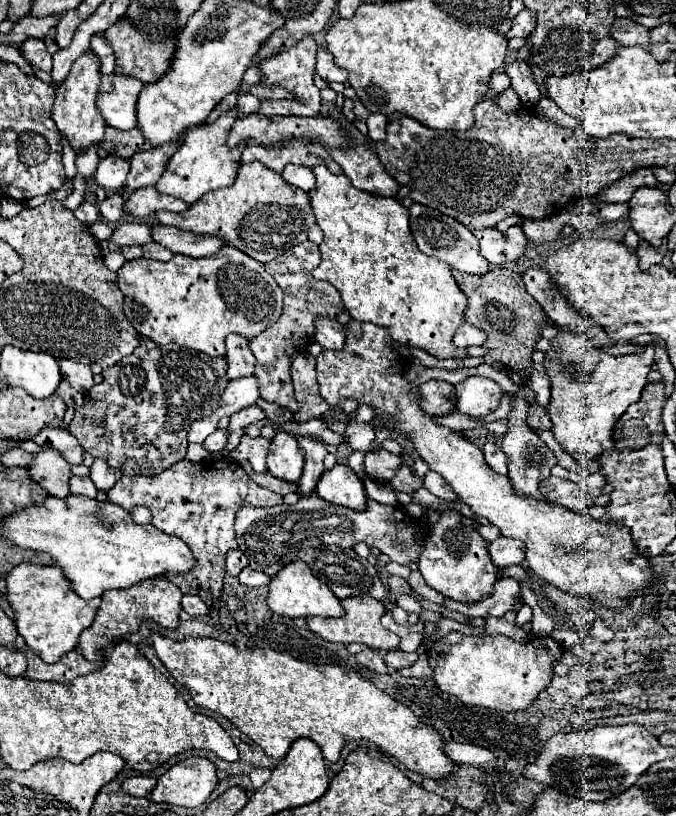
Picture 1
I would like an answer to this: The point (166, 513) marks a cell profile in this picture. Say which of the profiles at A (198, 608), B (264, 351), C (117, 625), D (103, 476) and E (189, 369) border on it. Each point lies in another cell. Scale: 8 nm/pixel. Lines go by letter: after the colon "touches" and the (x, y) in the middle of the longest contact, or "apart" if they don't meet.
A: touches (199, 598)
B: apart
C: touches (174, 584)
D: touches (115, 483)
E: touches (154, 474)

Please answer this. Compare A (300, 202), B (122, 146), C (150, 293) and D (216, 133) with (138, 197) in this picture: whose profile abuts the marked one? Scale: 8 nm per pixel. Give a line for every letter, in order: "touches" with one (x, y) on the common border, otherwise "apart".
A: touches (171, 210)
B: apart
C: apart
D: touches (172, 196)

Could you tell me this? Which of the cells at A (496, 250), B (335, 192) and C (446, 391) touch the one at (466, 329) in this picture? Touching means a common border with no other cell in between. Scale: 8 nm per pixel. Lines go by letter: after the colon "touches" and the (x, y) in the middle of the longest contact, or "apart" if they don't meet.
A: apart
B: touches (453, 335)
C: apart

